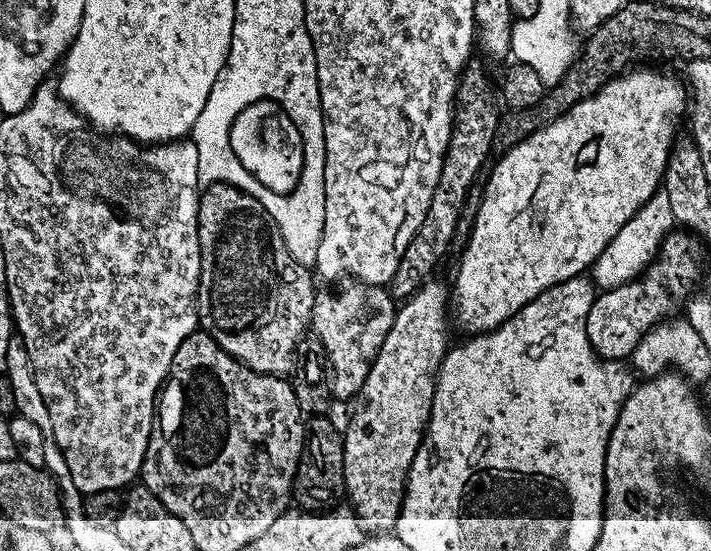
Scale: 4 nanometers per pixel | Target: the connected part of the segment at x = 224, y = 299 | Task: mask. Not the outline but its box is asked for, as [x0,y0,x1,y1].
[196,182,318,376]

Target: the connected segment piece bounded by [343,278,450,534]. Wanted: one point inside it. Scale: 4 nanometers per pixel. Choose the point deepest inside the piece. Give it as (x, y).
(385, 433)

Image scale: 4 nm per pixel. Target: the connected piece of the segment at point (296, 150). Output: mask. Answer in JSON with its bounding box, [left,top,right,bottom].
[228,114,306,198]

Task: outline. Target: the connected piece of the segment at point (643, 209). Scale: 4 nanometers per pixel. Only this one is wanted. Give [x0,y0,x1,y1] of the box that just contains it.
[590,190,674,290]

